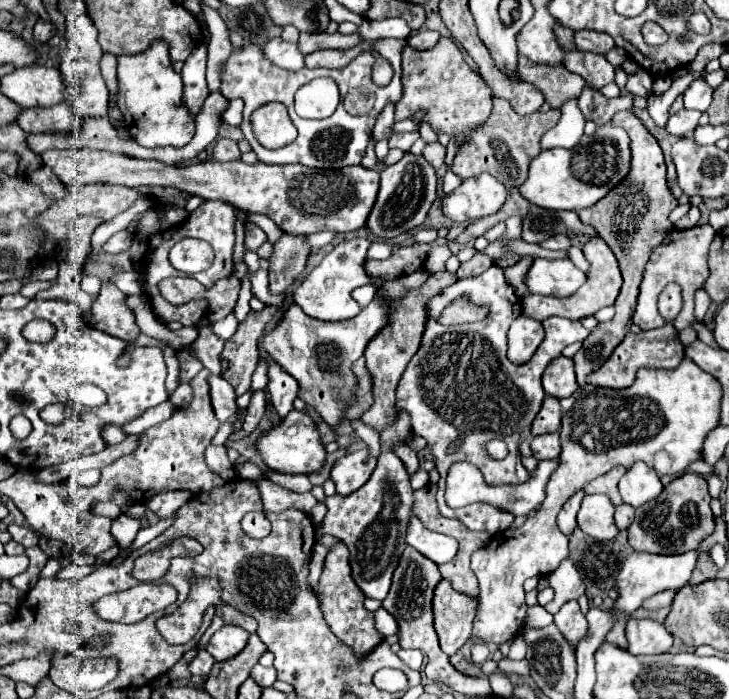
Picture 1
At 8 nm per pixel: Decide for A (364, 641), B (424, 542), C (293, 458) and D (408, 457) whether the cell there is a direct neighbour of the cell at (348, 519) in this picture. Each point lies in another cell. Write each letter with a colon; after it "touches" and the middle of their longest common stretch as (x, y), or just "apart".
A: touches (351, 569)
B: touches (407, 529)
C: apart
D: touches (401, 460)

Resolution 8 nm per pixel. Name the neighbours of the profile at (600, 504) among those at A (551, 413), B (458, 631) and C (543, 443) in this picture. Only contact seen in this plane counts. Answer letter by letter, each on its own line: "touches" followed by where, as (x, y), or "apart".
A: apart
B: apart
C: apart

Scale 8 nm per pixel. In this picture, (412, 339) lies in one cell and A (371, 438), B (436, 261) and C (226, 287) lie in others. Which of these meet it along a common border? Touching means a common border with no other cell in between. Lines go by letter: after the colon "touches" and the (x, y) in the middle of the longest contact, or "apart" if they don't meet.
A: touches (369, 425)
B: touches (437, 271)
C: apart

